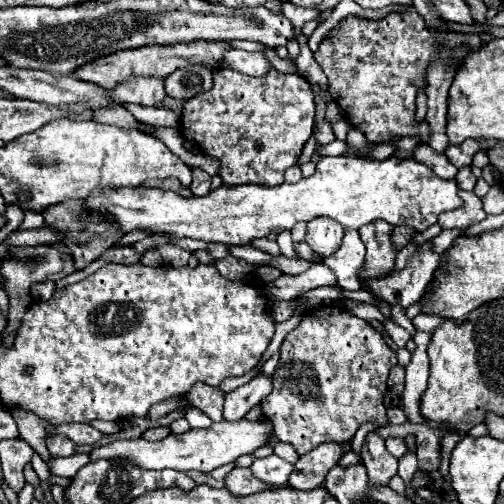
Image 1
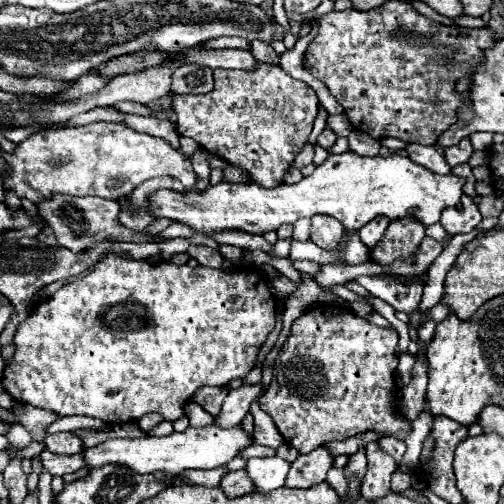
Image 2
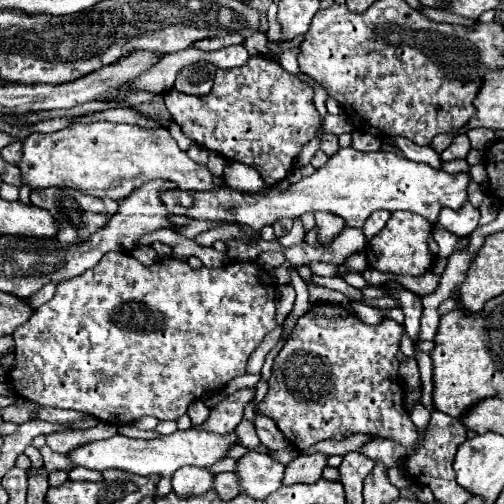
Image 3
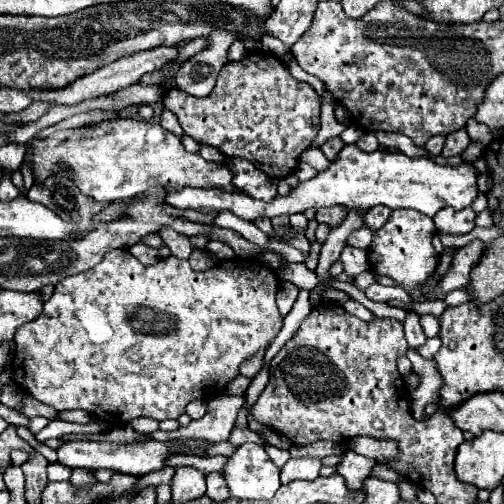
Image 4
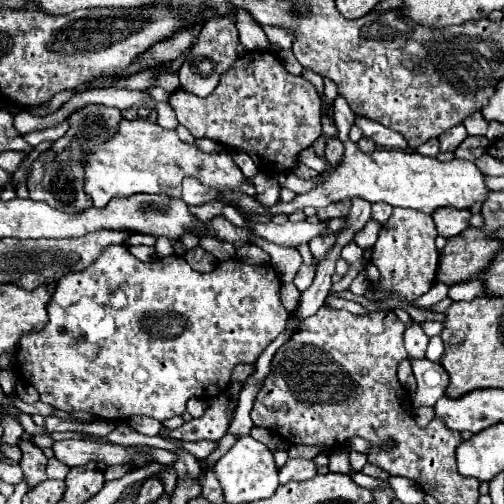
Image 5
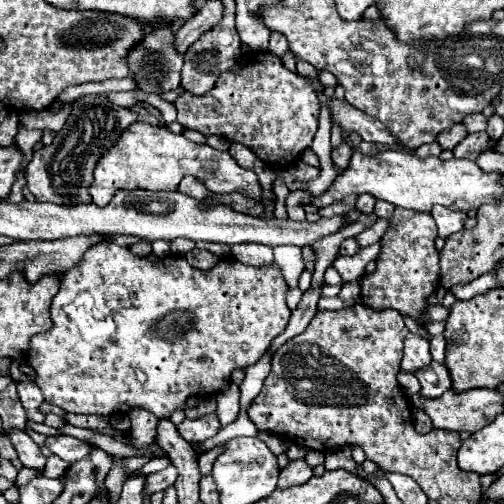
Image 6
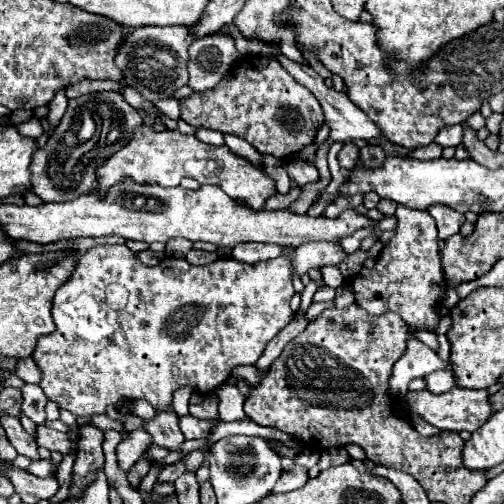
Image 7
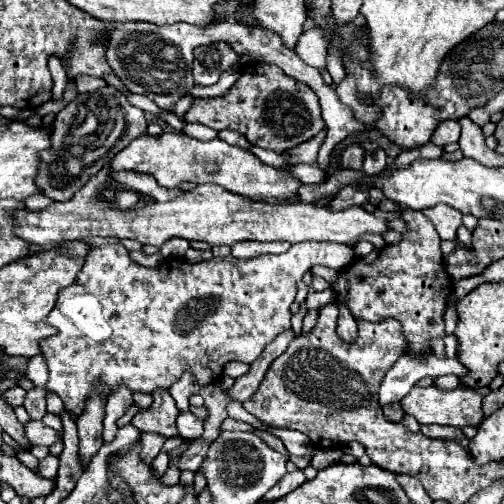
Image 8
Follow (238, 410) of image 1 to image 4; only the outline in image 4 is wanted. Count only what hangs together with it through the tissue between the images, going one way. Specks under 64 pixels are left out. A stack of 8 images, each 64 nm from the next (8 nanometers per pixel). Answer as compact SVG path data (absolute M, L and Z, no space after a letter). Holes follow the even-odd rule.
M216 396L214 400L208 402L208 412L200 420L192 420L188 426L180 426L174 432L162 432L156 430L150 434L154 440L168 442L168 440L212 440L212 442L222 442L228 440L238 410L244 404L244 396Z

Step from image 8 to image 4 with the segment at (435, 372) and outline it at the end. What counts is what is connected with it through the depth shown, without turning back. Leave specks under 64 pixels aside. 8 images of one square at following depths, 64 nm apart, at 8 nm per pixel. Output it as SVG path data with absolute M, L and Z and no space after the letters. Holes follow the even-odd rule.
M414 311L409 312L403 322L403 326L405 338L408 340L408 346L410 346L412 350L418 350L418 348L426 342L426 336L424 336L422 326L420 326L420 322L418 322L418 314Z

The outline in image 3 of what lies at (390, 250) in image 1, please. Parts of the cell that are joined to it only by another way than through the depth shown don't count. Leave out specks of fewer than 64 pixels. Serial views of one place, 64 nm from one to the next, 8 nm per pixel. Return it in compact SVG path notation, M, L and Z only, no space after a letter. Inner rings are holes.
M376 210L376 212L364 222L364 234L366 234L366 238L376 236L376 234L386 226L388 218L390 218L390 212L386 212L386 210Z

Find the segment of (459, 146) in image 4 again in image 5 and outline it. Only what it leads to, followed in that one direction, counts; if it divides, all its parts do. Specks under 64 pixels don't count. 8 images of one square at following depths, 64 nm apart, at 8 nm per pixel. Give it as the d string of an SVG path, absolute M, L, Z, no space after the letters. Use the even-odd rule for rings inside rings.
M460 124L456 128L450 128L448 132L444 132L438 140L440 140L440 152L454 152L456 146L466 138L466 128Z

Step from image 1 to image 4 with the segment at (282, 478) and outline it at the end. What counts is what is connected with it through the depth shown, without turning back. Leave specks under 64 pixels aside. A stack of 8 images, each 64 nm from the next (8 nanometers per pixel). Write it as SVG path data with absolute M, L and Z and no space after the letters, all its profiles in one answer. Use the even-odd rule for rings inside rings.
M256 442L238 446L222 470L230 496L238 500L270 500L280 488L278 474L280 468Z

